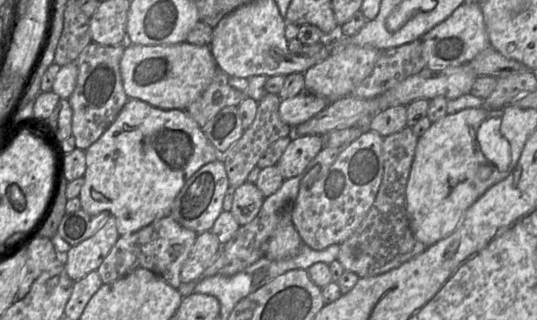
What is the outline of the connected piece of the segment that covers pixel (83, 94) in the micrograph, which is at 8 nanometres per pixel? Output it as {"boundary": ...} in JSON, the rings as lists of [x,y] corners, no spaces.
{"boundary":[[[92,41],[76,60],[78,76],[75,89],[68,100],[72,107],[72,136],[78,149],[87,150],[95,143],[129,99],[120,73],[120,60],[129,44],[131,43],[125,41],[116,46],[102,46]]]}

